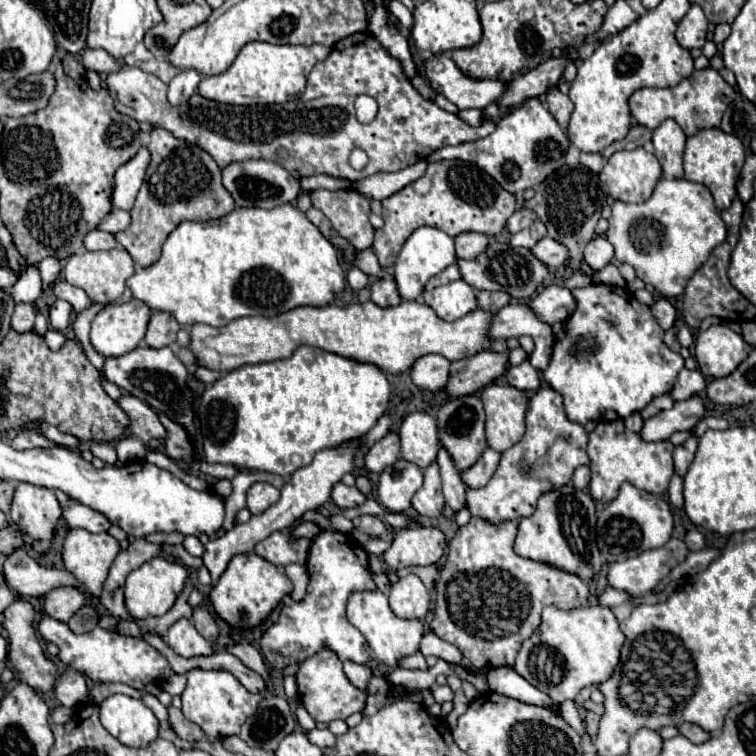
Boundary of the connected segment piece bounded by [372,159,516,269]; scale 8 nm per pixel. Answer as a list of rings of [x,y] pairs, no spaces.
[[[454,159],[454,161],[430,163],[426,167],[426,173],[418,181],[386,197],[382,205],[384,205],[382,211],[384,227],[376,229],[372,249],[380,259],[380,265],[388,269],[394,265],[410,233],[424,225],[436,227],[450,237],[456,237],[466,231],[476,231],[482,235],[498,235],[504,229],[508,217],[516,211],[516,195],[502,189],[490,175],[486,175],[486,171],[482,171],[474,163]]]

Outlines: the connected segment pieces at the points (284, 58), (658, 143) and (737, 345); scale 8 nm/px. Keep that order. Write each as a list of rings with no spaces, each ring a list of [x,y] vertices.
[[[252,41],[242,47],[232,67],[220,75],[202,77],[198,95],[226,105],[272,105],[286,103],[292,97],[302,95],[306,89],[306,77],[312,67],[328,57],[330,47],[322,45],[270,45]]]
[[[666,119],[654,129],[654,155],[662,165],[664,177],[684,177],[682,155],[686,145],[686,135],[674,119]]]
[[[712,325],[706,331],[700,331],[694,345],[700,371],[716,379],[730,375],[748,353],[750,345],[724,325]]]

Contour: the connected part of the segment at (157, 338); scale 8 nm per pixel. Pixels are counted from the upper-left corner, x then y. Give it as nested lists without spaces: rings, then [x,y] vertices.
[[[154,311],[154,315],[150,317],[150,323],[148,323],[148,331],[146,331],[144,343],[148,347],[154,347],[154,349],[168,347],[170,343],[176,341],[178,329],[180,329],[180,325],[170,313]]]

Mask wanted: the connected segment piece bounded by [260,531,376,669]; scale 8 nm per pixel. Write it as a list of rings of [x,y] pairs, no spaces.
[[[322,531],[312,541],[306,567],[308,567],[308,575],[310,575],[306,599],[300,603],[294,603],[290,597],[284,597],[278,623],[274,623],[270,629],[266,629],[266,633],[260,639],[262,655],[268,663],[268,667],[284,669],[284,665],[278,665],[278,655],[282,655],[286,659],[294,657],[294,659],[302,661],[304,653],[314,655],[316,651],[320,651],[320,645],[338,653],[338,657],[342,661],[350,659],[354,663],[368,663],[370,647],[368,647],[364,635],[354,625],[350,625],[346,619],[348,597],[354,591],[376,589],[376,585],[372,581],[372,571],[368,567],[368,553],[348,533]]]

